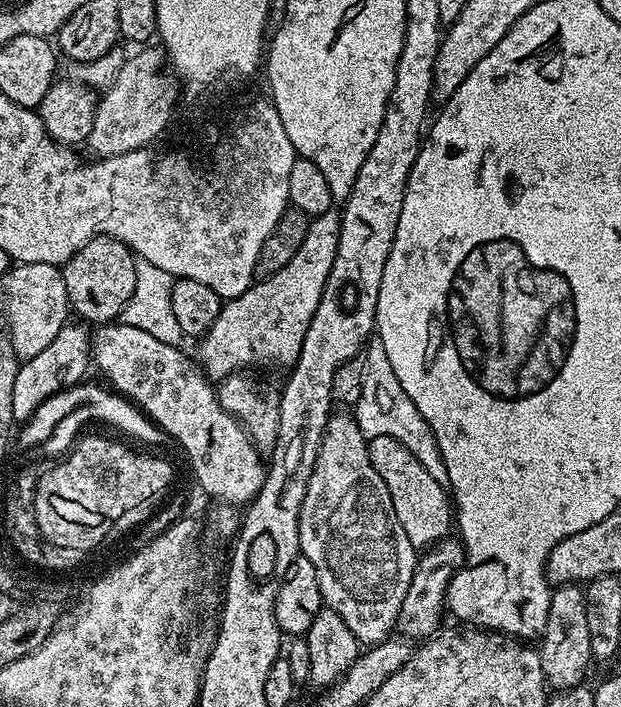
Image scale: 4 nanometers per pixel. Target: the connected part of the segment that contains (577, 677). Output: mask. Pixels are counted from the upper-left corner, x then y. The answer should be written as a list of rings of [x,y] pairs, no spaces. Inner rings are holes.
[[[579,583],[562,584],[552,588],[550,614],[546,614],[546,626],[538,640],[542,670],[544,671],[544,678],[549,689],[578,688],[585,683],[584,671],[587,670],[588,663],[593,663],[594,660],[592,655],[592,635],[590,634],[590,626],[586,619],[587,609],[588,603],[584,601],[584,588]]]

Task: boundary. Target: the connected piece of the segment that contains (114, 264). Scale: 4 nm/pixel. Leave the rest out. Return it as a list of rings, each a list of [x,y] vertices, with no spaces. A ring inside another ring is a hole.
[[[96,236],[86,242],[82,250],[78,250],[62,265],[69,309],[81,321],[96,326],[115,321],[134,294],[137,261],[132,249],[118,242],[118,238]]]

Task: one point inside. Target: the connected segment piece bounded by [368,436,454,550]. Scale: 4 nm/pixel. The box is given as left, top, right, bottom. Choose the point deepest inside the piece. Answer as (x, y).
(422, 503)

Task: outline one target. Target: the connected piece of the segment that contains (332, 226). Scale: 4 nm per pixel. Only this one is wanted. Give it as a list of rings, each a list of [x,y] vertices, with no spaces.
[[[335,211],[315,217],[309,223],[306,238],[302,238],[302,246],[298,246],[298,254],[294,254],[294,258],[290,258],[290,262],[286,262],[286,266],[282,266],[278,274],[265,280],[256,280],[241,296],[227,301],[221,307],[218,318],[214,320],[214,326],[210,326],[208,333],[198,340],[198,364],[209,380],[219,382],[237,370],[251,369],[248,368],[251,364],[257,364],[260,368],[291,369],[302,350],[302,342],[314,318],[314,310],[318,310],[326,278],[330,278],[330,266],[334,266],[334,254],[338,254],[339,237],[340,217]]]

